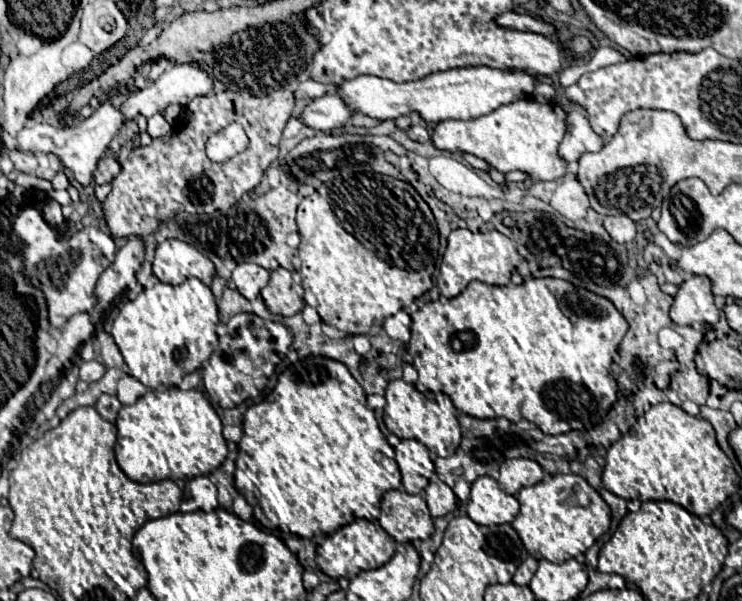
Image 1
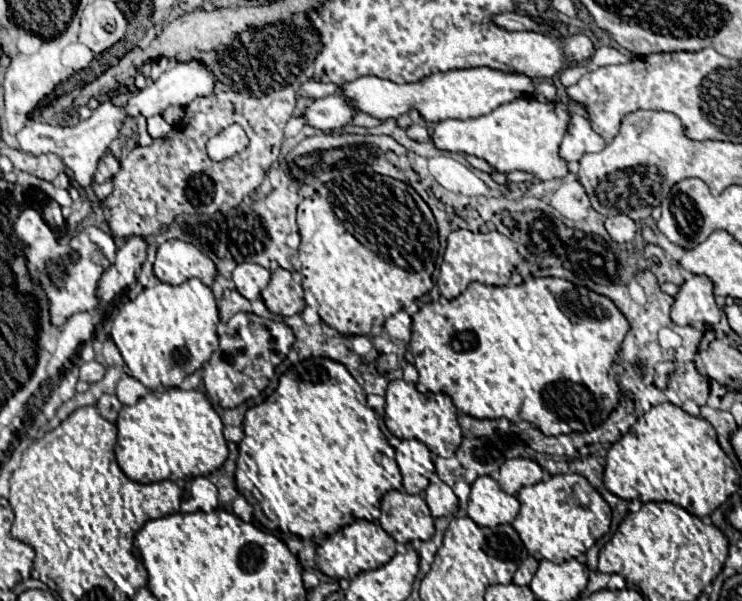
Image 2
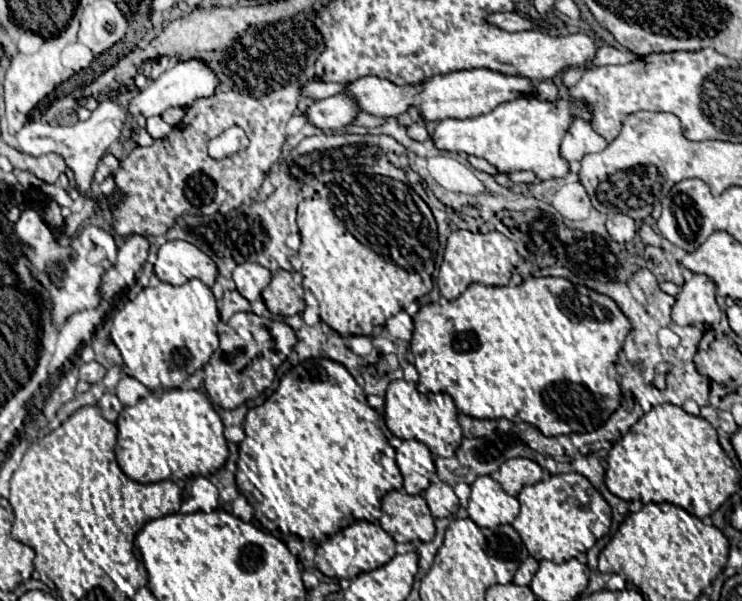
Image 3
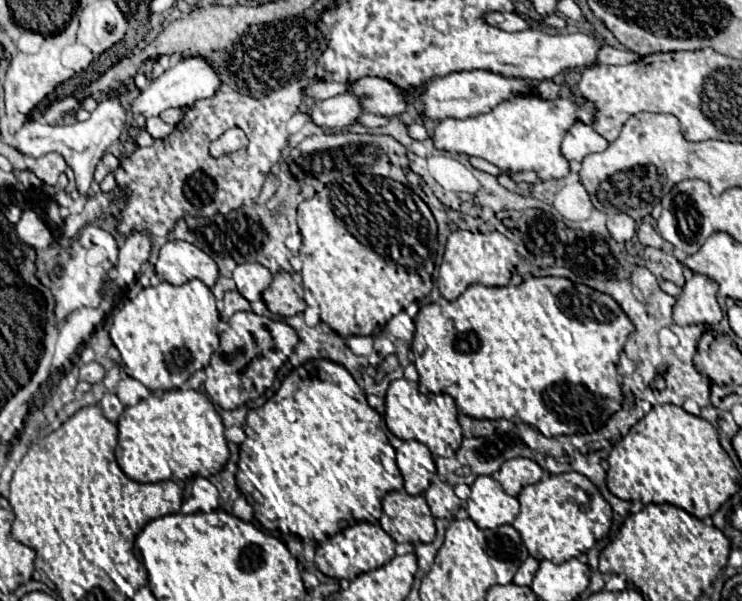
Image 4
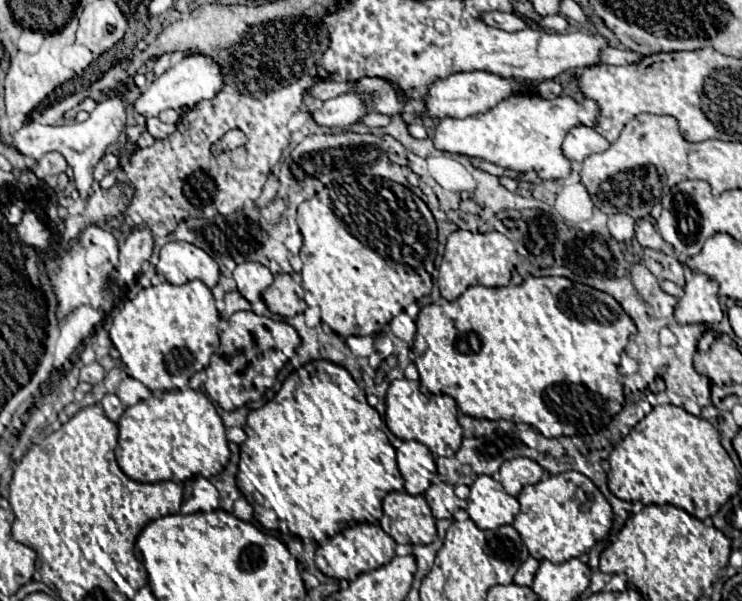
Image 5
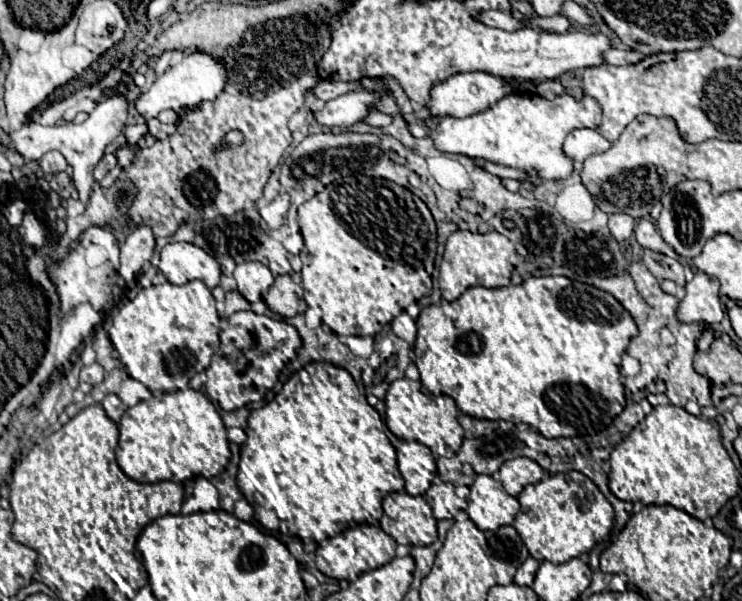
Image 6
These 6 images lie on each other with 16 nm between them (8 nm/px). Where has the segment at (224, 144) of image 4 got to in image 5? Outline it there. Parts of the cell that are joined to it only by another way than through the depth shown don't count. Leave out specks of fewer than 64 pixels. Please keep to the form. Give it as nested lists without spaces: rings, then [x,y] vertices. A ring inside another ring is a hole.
[[[230,130],[222,136],[220,144],[214,144],[212,152],[222,152],[222,150],[228,150],[228,148],[238,148],[240,144],[244,144],[244,134],[240,130]]]

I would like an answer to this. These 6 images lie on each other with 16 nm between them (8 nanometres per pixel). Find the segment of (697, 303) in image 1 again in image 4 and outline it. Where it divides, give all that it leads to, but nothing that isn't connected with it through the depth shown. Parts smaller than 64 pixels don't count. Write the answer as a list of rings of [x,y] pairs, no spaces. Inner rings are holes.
[[[694,274],[684,284],[684,292],[674,306],[674,320],[680,326],[686,324],[718,324],[722,310],[716,300],[716,282],[704,274]]]

